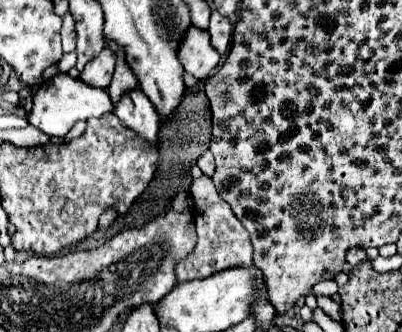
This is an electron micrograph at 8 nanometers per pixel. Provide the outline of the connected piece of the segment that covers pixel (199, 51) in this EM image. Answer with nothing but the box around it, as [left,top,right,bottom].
[179,26,221,80]

